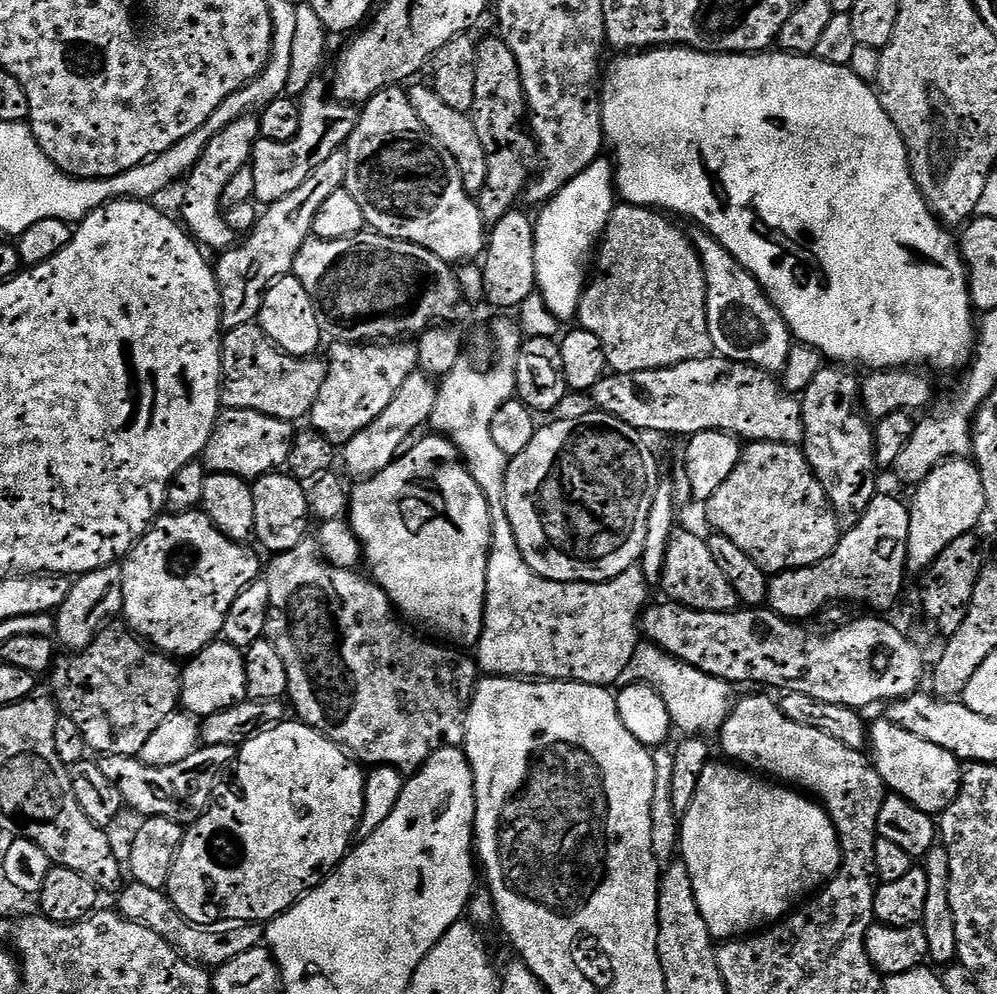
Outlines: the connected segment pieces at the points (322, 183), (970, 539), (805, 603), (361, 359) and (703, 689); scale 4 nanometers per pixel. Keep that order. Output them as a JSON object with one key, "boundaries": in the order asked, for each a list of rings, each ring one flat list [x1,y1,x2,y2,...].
{"boundaries":[[[338,151,298,190,286,194,278,202,267,205,259,213,256,226,247,233,235,246,219,253,215,261,214,271,220,287,220,327,227,330,243,324,251,324,259,317,260,307,264,301,264,291,281,276,289,275,294,266,294,258,298,258,298,250,312,236,314,214,318,214,318,206,330,198,338,189,344,187,344,154]],[[969,534,954,538,954,542,950,542,950,546,946,546,946,550,938,554,927,572,919,577,920,608,924,611,925,618,941,632,941,637,952,636,966,617,967,606,970,605,981,567,980,540,976,534]],[[883,494,873,496,866,510,860,513,853,523,857,524,849,532,847,529,841,535,840,541,836,543,836,549,824,561,809,568,795,568,789,572,781,572,768,580,767,607,793,622,807,621,807,616,822,611,827,604,832,604,835,600,857,600,860,604,869,604,872,607,869,609,872,610,894,607,900,591,904,588,904,576,906,577,908,567,908,535,910,534,908,510,909,505,905,501,903,504,902,501]],[[376,342,363,344,331,345,326,355,326,371,322,390,310,413,313,429,320,433,331,444,342,446,354,434,366,430,386,406,398,394,402,382,414,371,417,371,416,349,408,342,388,342,381,346]],[[637,643,634,658,630,658,626,670,618,674,616,684,625,688,631,684,648,684,666,702,666,710,670,714,672,725,677,731,684,731,688,736,711,737,711,733,719,733,726,718,732,712,734,703,733,685,722,678,714,678,694,666,681,660,675,660,655,644]]]}

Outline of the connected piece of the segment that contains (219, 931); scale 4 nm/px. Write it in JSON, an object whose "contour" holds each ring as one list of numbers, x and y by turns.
{"contour":[[128,882,121,890,118,911,127,920,138,922,154,930,154,934,166,938,166,942,170,942,185,960,204,966,219,966,230,962,230,958,238,958,238,954,246,954,246,950,257,947,266,936,265,925,254,920,222,920,215,926,191,924,172,905,172,897,167,891,135,882]]}

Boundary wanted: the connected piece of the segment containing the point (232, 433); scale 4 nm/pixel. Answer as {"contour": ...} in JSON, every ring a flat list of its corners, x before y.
{"contour":[[224,408,216,418,216,425,204,447,202,463,209,472,234,474,253,481,267,472,283,469,288,462,294,437,293,425,286,420,270,418,258,410]]}

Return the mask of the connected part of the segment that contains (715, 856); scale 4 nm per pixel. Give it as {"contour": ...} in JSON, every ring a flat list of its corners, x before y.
{"contour":[[709,762,702,770,702,778,698,778,698,790,694,790,694,802,690,802,690,810,682,813,679,821,678,852,684,864,690,870,690,878,694,882,694,898,698,902,698,910,702,910,702,918,706,922,708,932,716,942,727,942,733,938,744,938,755,934,781,920,793,911,799,896,807,897,815,893,821,886,840,871,840,839,836,837,836,827,828,816,824,805,815,799,809,798,803,791,793,790,780,782,769,782,743,767,732,762,716,764]]}

